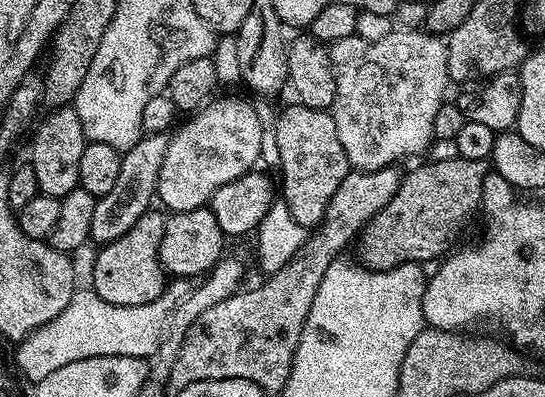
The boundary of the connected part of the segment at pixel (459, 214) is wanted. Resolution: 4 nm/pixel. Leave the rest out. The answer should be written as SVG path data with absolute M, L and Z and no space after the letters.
M456 158L427 164L403 174L396 197L372 216L361 232L362 255L366 258L363 260L370 270L387 271L399 263L426 265L429 259L445 256L458 226L479 210L484 177L488 174L487 160Z

